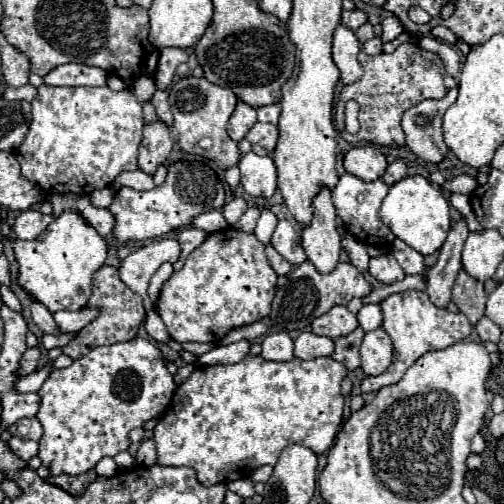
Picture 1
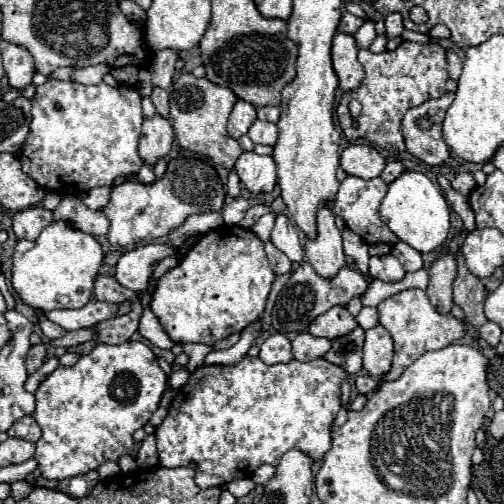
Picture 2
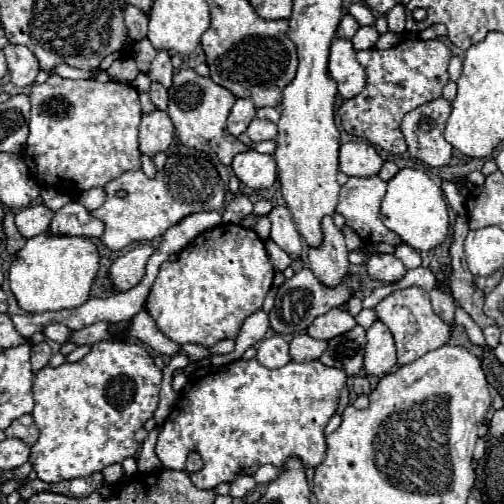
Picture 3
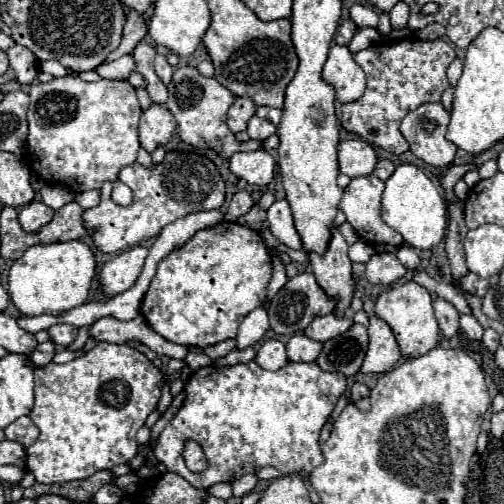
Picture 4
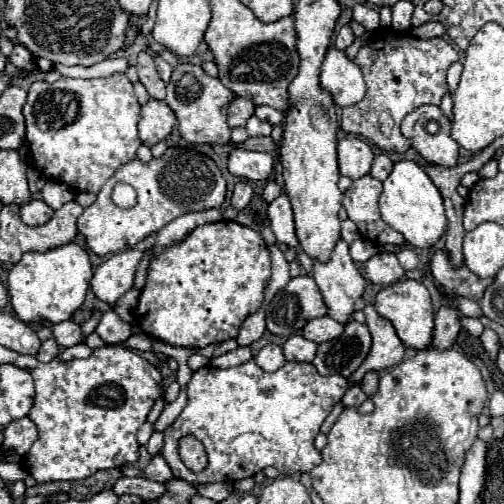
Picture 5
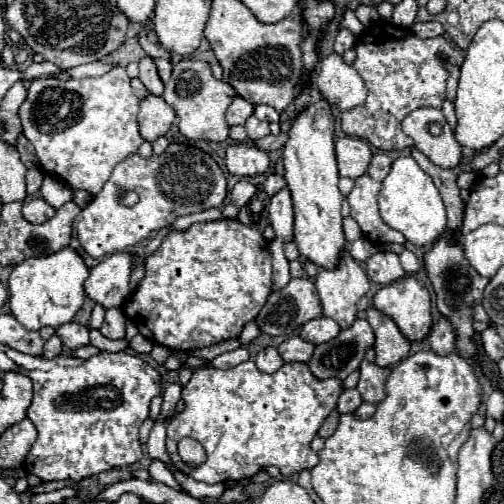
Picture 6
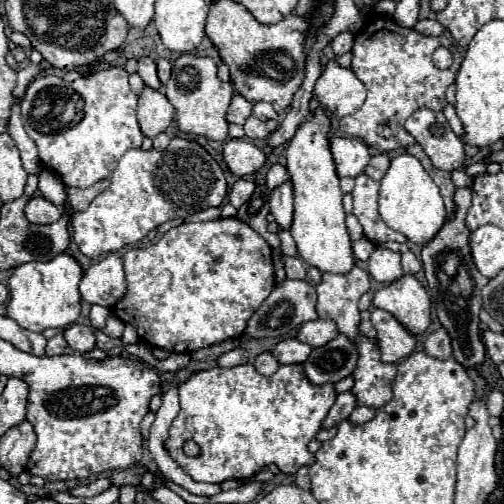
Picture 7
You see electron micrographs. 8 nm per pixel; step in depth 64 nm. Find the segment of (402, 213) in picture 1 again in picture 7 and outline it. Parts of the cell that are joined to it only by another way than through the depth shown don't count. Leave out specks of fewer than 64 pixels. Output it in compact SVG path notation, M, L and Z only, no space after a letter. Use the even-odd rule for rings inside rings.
M400 154L390 160L390 168L380 182L380 216L396 232L402 232L408 240L426 244L446 222L446 210L438 186L432 176L422 168L416 156Z

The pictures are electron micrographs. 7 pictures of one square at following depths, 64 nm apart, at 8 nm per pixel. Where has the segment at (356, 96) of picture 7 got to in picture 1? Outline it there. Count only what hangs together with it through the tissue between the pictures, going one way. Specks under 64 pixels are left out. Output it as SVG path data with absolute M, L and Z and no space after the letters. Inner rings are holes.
M342 24L334 32L334 44L332 44L332 58L334 64L340 70L340 80L342 84L354 84L362 78L362 66L358 62L358 52L360 52L360 42L356 34L350 28L344 28Z

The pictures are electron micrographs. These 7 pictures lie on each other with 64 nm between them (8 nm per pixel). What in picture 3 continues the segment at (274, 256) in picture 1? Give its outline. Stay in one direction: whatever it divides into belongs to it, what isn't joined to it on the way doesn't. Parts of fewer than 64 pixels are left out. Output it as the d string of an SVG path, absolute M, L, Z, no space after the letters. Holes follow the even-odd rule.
M266 240L266 252L268 252L268 258L270 258L272 266L280 272L286 270L292 264L292 258L280 246L276 246L272 240Z

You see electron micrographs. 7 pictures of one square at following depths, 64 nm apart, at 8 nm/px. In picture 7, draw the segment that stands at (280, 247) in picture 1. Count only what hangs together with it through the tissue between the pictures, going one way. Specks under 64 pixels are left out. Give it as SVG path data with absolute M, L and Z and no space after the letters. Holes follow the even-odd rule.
M284 182L274 188L270 196L270 212L274 214L278 228L290 228L292 224L292 182Z

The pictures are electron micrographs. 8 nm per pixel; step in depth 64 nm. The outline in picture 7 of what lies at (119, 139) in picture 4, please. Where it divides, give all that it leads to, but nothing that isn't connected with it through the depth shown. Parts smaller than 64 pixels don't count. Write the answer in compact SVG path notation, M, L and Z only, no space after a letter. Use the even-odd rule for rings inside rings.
M112 66L94 74L86 74L70 84L54 74L44 74L36 76L28 84L26 96L22 98L22 120L28 136L38 146L44 166L52 170L66 186L88 188L98 180L110 178L116 162L120 160L120 156L124 156L126 150L142 146L144 134L136 120L136 102L138 96L132 92L128 84L128 72L122 66Z

